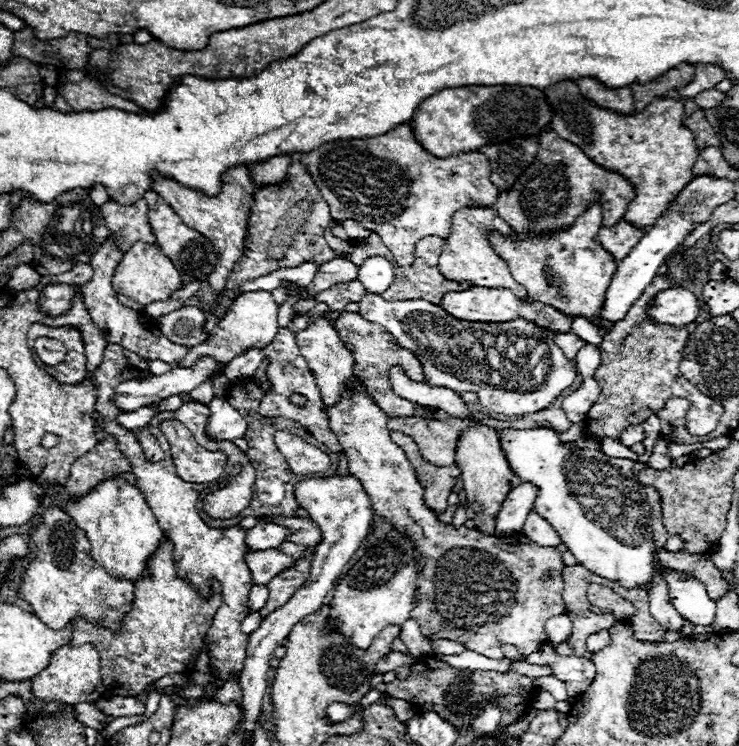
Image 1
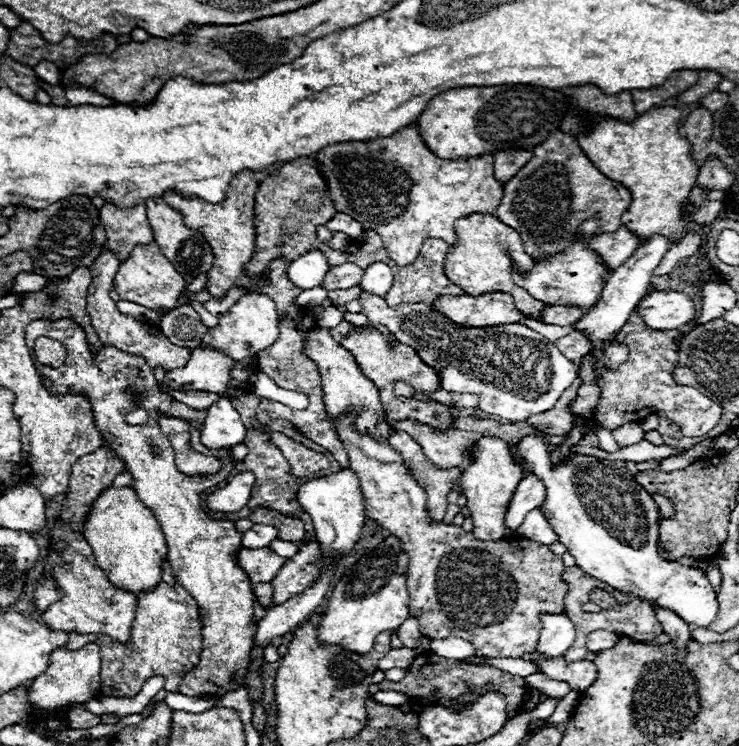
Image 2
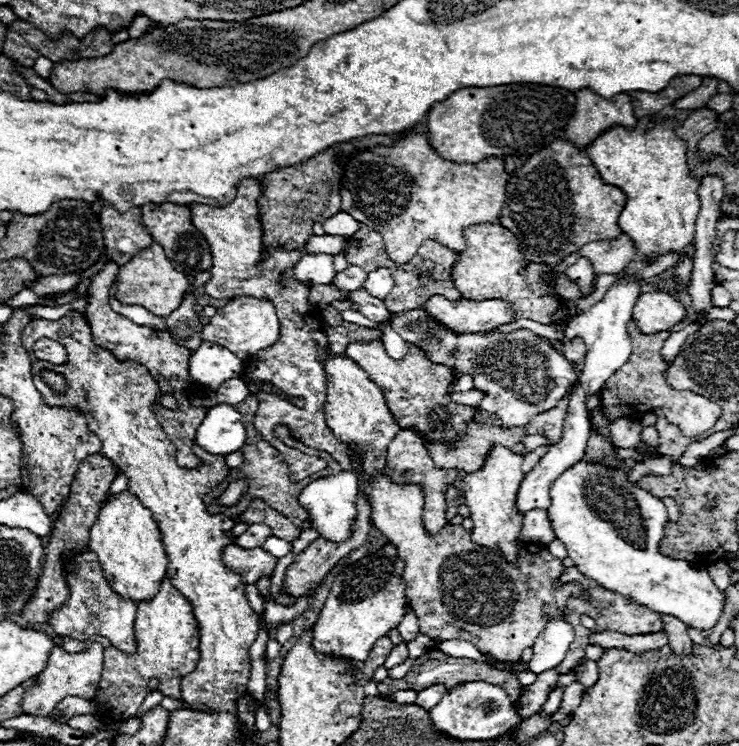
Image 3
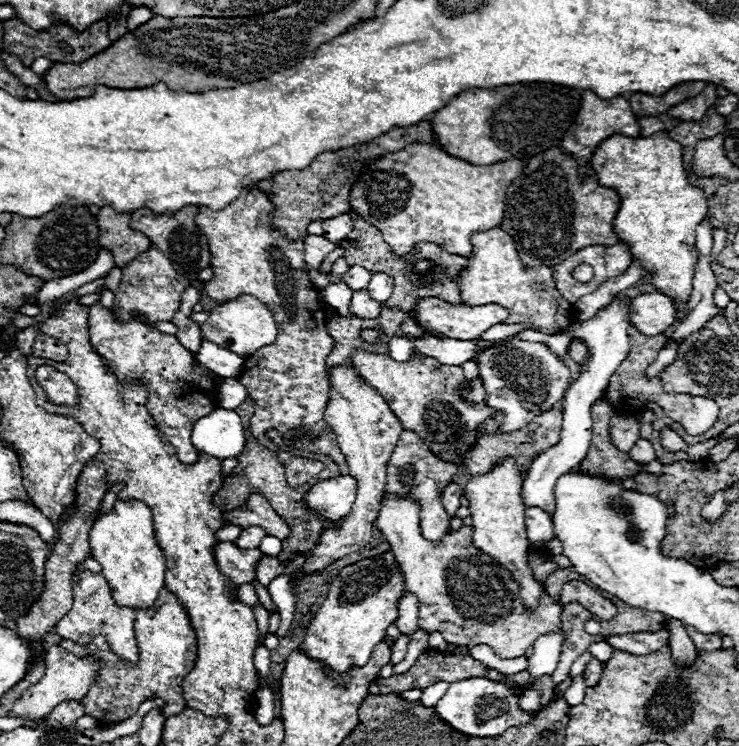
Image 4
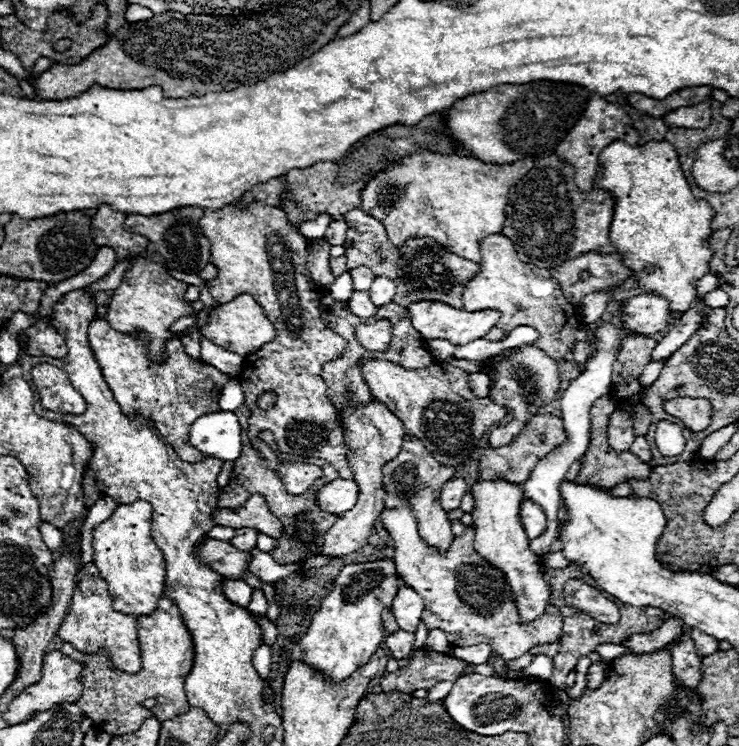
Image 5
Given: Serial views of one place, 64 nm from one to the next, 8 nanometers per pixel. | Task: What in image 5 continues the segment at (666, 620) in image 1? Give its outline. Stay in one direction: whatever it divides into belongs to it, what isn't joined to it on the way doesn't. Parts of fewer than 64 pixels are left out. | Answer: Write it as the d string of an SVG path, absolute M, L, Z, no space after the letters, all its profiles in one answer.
M688 634L678 636L676 642L678 642L678 646L672 648L676 684L684 686L686 690L696 690L702 680L702 672L700 672L700 658L696 656L694 642L690 640Z

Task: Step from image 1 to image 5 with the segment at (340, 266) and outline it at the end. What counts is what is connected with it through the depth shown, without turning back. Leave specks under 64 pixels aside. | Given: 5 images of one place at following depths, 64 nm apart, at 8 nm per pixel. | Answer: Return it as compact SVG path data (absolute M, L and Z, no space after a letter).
M366 266L354 268L354 270L350 270L350 274L354 278L354 290L360 290L360 292L368 292L370 286L372 286L372 282L376 280L374 272L370 268L366 268Z

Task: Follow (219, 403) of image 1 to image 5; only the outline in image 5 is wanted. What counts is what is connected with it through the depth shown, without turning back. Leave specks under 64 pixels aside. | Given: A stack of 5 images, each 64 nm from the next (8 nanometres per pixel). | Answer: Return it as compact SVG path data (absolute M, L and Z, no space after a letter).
M210 412L190 428L190 444L222 462L234 462L242 452L242 432L234 412Z

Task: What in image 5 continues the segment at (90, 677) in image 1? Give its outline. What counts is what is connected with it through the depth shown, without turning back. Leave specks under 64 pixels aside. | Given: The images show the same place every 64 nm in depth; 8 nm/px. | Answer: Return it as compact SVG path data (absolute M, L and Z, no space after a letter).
M58 650L48 652L44 656L44 662L42 662L42 678L36 684L30 684L16 700L12 700L8 712L4 712L2 718L8 724L20 724L26 718L30 718L34 712L50 710L54 704L60 704L60 702L76 702L78 696L82 694L82 684L76 680L76 676L80 674L80 670L82 670L82 666L76 660L64 656L62 652L58 652Z

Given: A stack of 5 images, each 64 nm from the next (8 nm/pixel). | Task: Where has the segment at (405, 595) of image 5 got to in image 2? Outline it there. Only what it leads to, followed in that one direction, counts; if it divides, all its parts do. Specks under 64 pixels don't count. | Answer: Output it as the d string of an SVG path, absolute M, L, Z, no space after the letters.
M408 616L408 620L404 620L404 624L400 624L400 628L396 630L396 634L398 634L398 638L402 640L402 644L406 648L414 648L416 642L418 642L418 638L422 636L420 630L418 630L418 620L414 616Z

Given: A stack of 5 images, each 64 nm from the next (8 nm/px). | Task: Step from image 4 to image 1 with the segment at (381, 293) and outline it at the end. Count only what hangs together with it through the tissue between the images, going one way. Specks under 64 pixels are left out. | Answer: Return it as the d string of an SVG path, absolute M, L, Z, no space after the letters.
M374 256L374 258L368 258L362 266L358 266L358 280L362 282L366 292L380 294L392 286L394 268L386 258Z

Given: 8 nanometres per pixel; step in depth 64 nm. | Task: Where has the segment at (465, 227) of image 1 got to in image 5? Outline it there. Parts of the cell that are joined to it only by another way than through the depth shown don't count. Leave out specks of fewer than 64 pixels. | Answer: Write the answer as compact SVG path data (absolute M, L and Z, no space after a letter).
M492 234L482 242L482 264L480 274L472 278L464 286L464 308L470 312L478 312L480 308L496 308L500 316L500 324L496 328L504 330L504 338L510 334L512 328L520 324L528 324L540 332L540 338L534 340L536 348L548 352L552 360L562 362L566 354L570 354L572 344L576 344L576 334L582 326L582 322L576 316L576 310L562 294L560 284L550 276L546 268L524 264L514 244L504 234Z

